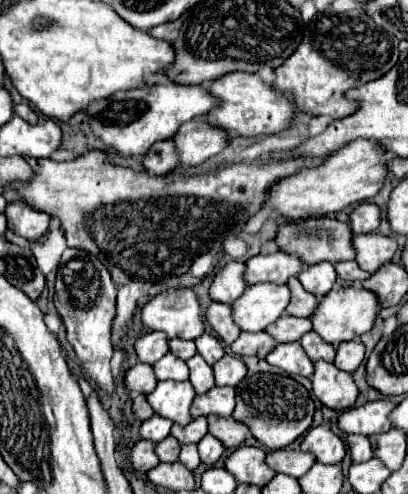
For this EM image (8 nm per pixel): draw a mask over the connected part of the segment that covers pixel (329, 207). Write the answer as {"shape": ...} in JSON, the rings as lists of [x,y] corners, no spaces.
{"shape":[[[355,140],[345,148],[333,152],[323,166],[319,168],[303,168],[297,174],[283,178],[269,190],[269,198],[265,206],[275,206],[279,214],[287,218],[309,218],[309,216],[325,216],[331,212],[339,212],[353,202],[363,202],[373,198],[381,188],[389,174],[387,168],[387,152],[381,148],[377,140]]]}

